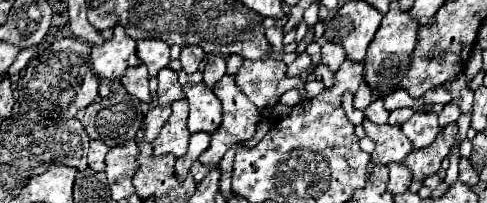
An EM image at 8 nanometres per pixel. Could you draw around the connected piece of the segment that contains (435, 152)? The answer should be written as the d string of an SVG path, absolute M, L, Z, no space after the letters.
M448 124L444 128L440 128L436 140L420 150L412 150L406 160L402 162L410 172L412 172L412 180L424 180L430 174L436 174L440 170L440 162L448 156L452 140L458 134L458 126L456 124Z

